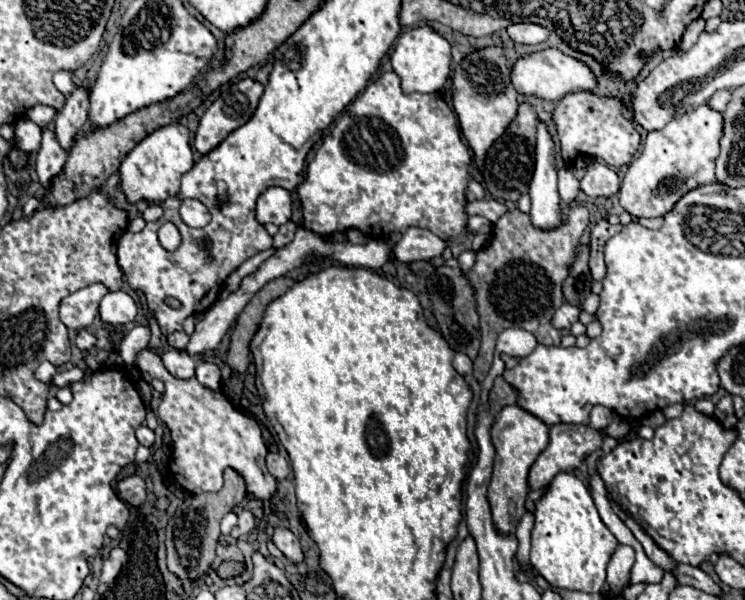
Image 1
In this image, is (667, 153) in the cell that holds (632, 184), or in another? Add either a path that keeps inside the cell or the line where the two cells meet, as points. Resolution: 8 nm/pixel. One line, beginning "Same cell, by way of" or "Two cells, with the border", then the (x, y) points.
Same cell, by way of (654, 167)

